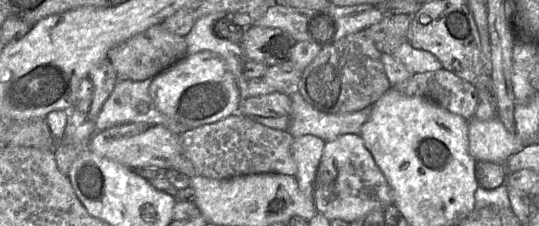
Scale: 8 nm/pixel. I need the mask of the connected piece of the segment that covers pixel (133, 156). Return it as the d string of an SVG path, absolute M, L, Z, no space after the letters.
M123 123L97 132L90 141L90 149L102 157L132 169L144 167L168 169L175 163L176 157L182 154L179 136L180 134L159 124Z

